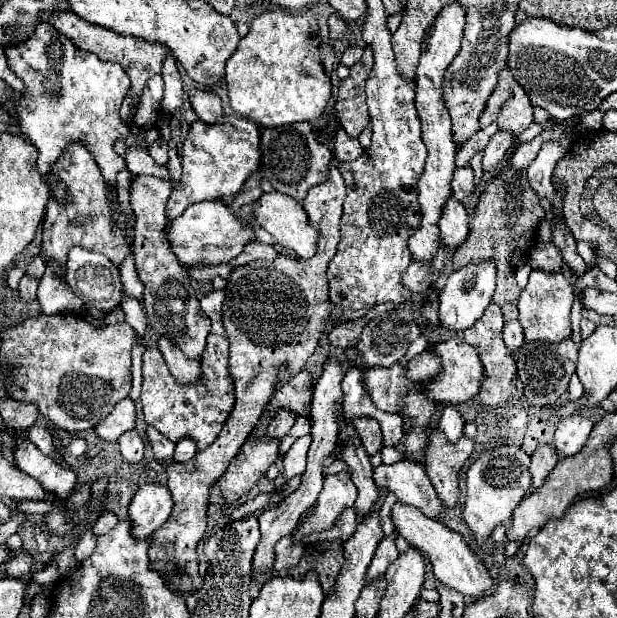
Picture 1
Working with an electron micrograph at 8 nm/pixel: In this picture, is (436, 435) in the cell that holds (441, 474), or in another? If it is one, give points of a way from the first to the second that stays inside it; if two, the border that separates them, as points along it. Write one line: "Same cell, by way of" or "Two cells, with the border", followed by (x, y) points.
Same cell, by way of (435, 456)

